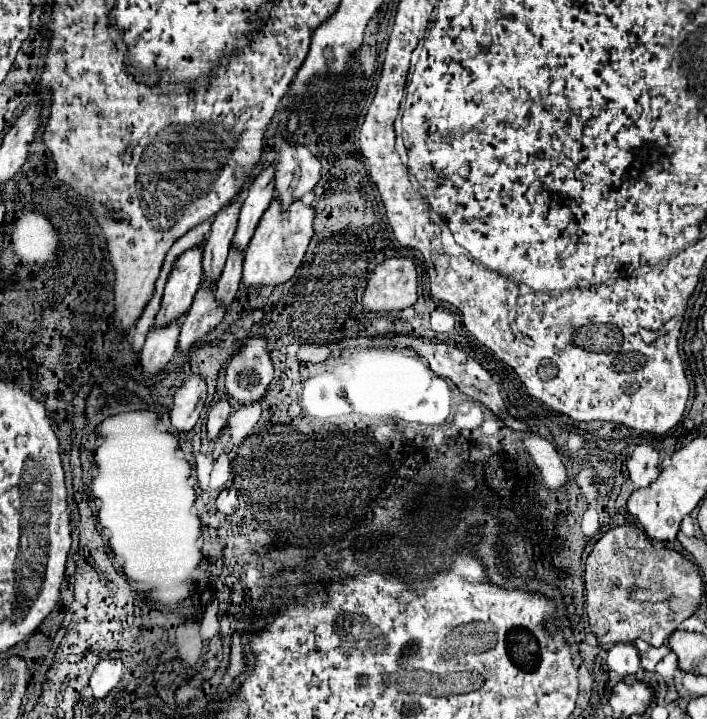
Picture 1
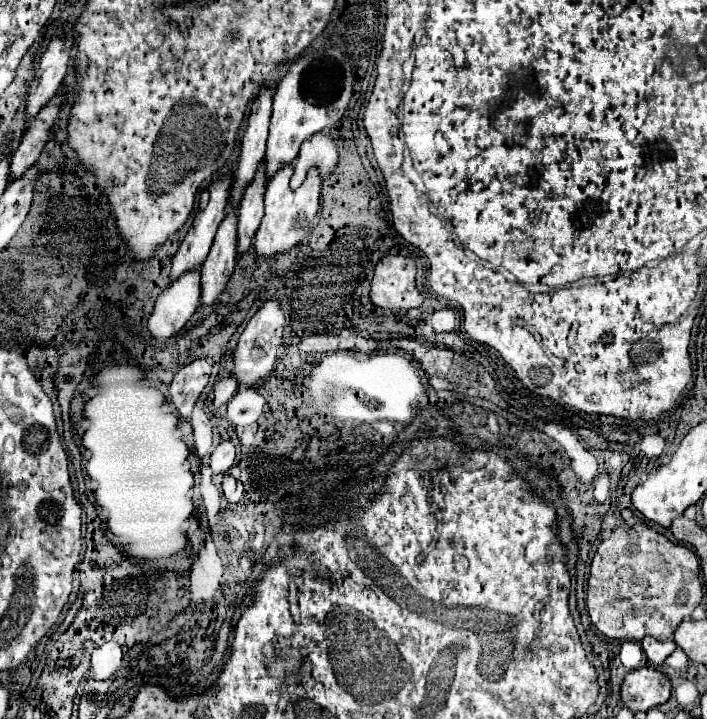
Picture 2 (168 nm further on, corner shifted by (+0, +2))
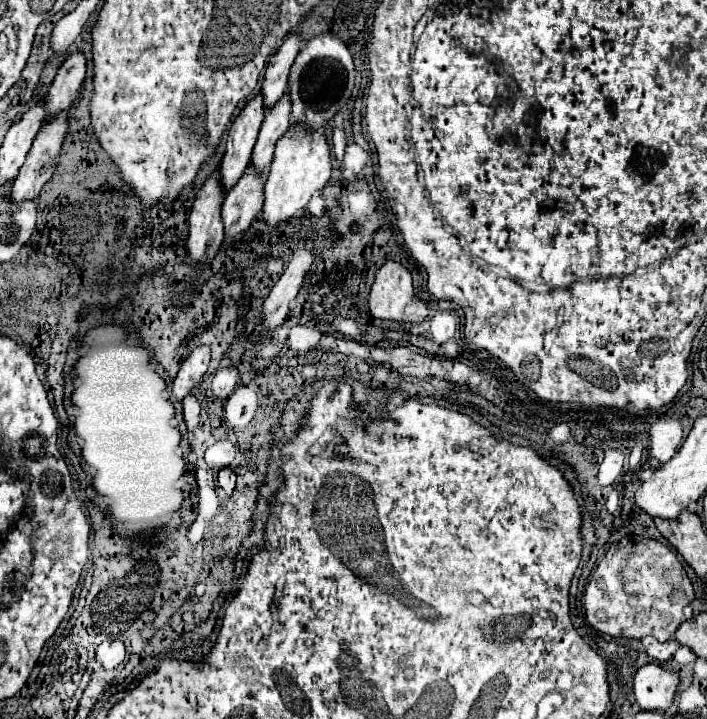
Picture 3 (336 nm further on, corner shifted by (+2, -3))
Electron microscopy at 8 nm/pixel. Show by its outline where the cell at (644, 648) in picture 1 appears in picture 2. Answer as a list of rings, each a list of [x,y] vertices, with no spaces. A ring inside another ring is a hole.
[[[645,636],[641,640],[641,646],[643,646],[643,650],[645,650],[645,654],[647,654],[647,658],[653,666],[661,666],[665,662],[665,658],[677,648],[675,640],[671,640],[671,638],[665,640],[665,642],[657,642],[651,636]]]

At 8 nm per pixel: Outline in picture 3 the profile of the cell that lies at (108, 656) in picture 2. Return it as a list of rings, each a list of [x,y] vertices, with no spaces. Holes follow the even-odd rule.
[[[103,641],[97,647],[97,661],[107,669],[115,669],[117,665],[121,665],[125,659],[125,647],[123,643],[115,643],[115,641]]]

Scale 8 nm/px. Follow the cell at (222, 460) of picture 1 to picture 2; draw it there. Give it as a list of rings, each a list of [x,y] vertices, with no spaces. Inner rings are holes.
[[[221,442],[211,452],[209,466],[211,466],[213,474],[225,474],[233,466],[233,460],[235,460],[235,446],[233,446],[233,442]]]

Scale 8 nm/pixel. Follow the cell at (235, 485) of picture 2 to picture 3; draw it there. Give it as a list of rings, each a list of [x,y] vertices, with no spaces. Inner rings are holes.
[[[221,469],[217,479],[219,479],[219,487],[225,491],[225,495],[233,495],[233,491],[235,491],[235,473],[231,469]]]

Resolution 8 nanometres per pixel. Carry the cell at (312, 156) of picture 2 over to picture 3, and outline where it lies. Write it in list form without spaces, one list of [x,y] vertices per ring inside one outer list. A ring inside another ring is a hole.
[[[333,129],[333,135],[331,135],[331,143],[333,143],[333,149],[335,149],[335,159],[341,163],[343,161],[343,153],[345,153],[345,133],[341,129]]]

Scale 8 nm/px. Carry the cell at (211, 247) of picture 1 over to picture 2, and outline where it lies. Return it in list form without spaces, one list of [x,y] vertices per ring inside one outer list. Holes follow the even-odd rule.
[[[261,86],[259,96],[255,98],[251,106],[251,114],[247,118],[247,130],[243,134],[241,142],[241,156],[239,166],[235,170],[235,182],[231,188],[231,202],[239,206],[245,186],[253,180],[255,170],[265,156],[265,142],[269,136],[269,116],[271,116],[271,100],[273,100],[273,88]]]

